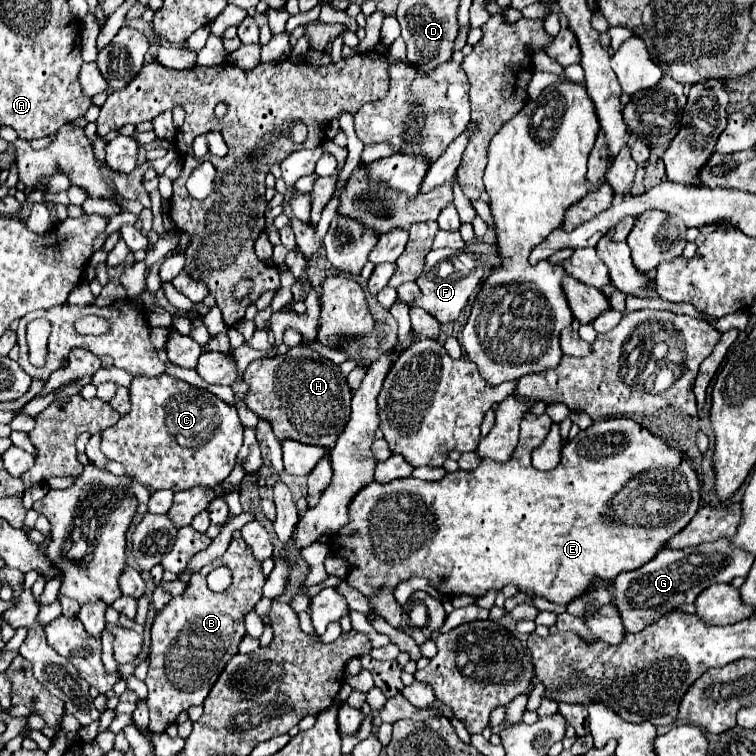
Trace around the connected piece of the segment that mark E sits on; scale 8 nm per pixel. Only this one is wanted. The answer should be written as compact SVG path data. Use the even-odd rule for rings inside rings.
M526 412L524 418L522 418L522 424L520 424L518 448L514 452L514 458L506 464L498 464L494 460L484 458L476 470L472 470L472 472L458 470L458 472L446 474L438 482L426 482L426 480L418 480L418 478L408 476L408 478L392 480L390 484L378 484L378 482L366 484L366 488L362 488L362 492L358 492L358 496L354 496L354 502L350 502L350 520L348 520L346 528L342 528L342 532L336 532L330 538L332 554L340 556L344 562L350 564L350 570L346 574L346 582L352 588L356 588L358 592L366 594L370 598L370 608L376 610L378 616L382 616L394 628L402 626L402 606L394 598L394 588L400 582L414 578L414 576L428 578L430 584L436 586L436 590L440 590L446 596L470 594L470 596L478 598L478 596L484 596L484 592L490 590L490 588L500 590L502 586L514 584L530 596L540 596L540 598L546 598L546 600L556 602L556 604L568 604L570 600L574 600L576 596L580 596L588 588L588 584L594 576L600 576L606 582L612 582L620 572L628 572L628 570L636 570L636 568L644 566L650 558L656 556L658 550L662 550L662 546L674 534L678 534L694 518L698 504L700 504L700 484L698 484L696 472L692 468L692 462L686 456L682 456L678 450L668 448L664 440L650 434L646 428L642 428L634 420L610 418L610 420L594 422L590 428L580 430L574 440L566 440L562 444L562 458L560 458L560 464L556 468L538 470L538 468L532 466L530 454L544 442L544 438L548 436L550 424L552 424L552 420L550 420L548 414L534 416L532 412Z

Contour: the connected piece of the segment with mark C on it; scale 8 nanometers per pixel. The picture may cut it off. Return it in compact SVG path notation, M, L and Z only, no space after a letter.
M136 376L130 384L130 412L124 414L114 426L102 432L102 452L120 462L126 474L134 476L138 482L148 484L152 492L168 488L172 492L182 492L194 486L214 486L220 484L236 466L236 454L242 448L242 424L234 406L226 404L208 390L190 386L174 376Z

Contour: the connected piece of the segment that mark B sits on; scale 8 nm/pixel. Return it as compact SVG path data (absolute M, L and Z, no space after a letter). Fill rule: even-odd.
M242 538L232 540L220 558L192 574L186 590L174 596L156 614L152 624L150 666L144 680L148 686L150 732L164 732L176 722L180 712L200 706L206 700L226 662L238 654L238 644L244 636L244 616L252 612L262 598L264 582L266 578L262 576L260 562L252 556L246 542ZM220 566L232 572L232 584L224 592L212 592L206 584L206 576Z

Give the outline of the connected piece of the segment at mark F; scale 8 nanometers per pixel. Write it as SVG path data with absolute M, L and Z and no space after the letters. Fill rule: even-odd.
M472 242L460 252L454 252L450 248L446 250L432 250L426 256L426 266L422 276L416 280L416 284L422 290L422 296L416 298L412 304L422 306L426 312L430 312L440 324L452 322L458 318L460 310L466 306L468 298L482 286L486 276L494 272L502 264L502 256L498 256L498 246L496 244L486 244L486 242Z

